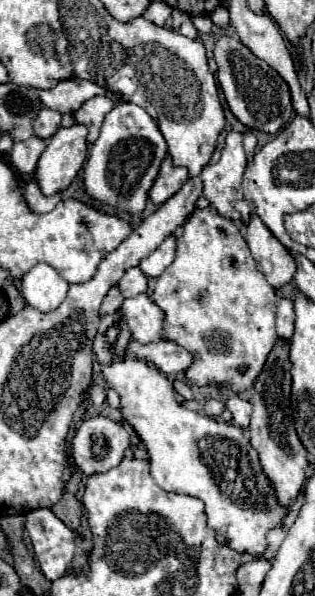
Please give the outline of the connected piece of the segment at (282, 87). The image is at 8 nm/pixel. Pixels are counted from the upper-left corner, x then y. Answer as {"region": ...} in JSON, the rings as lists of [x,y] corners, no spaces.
{"region":[[[221,36],[215,42],[215,62],[219,66],[217,80],[233,116],[251,130],[263,130],[269,134],[279,132],[293,116],[293,104],[287,82],[265,62],[251,54],[251,50],[233,36]]]}

